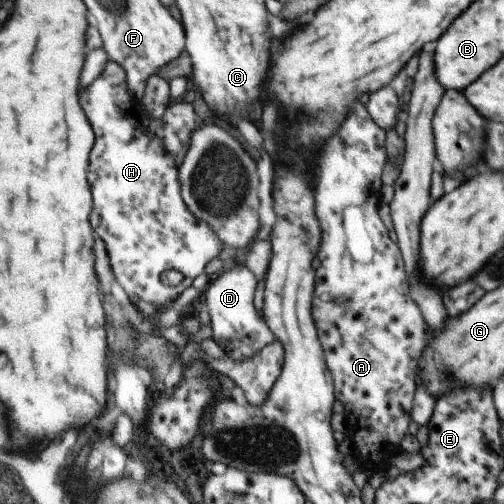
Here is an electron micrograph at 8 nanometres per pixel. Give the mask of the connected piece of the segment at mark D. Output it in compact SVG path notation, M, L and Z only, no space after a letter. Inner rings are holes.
M245 262L237 265L228 264L217 280L210 282L203 292L206 305L211 312L212 339L225 352L226 356L237 360L247 360L259 354L265 344L275 342L270 326L259 316L253 300L257 288L257 276Z

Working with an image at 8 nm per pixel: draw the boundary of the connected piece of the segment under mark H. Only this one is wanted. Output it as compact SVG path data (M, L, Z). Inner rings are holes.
M108 61L104 73L91 84L91 88L83 90L83 110L87 110L87 118L91 118L91 122L95 122L95 136L99 138L99 142L95 142L95 150L91 152L91 186L95 186L95 214L91 214L91 224L95 226L95 232L105 240L111 264L113 264L114 274L118 284L124 289L130 302L134 304L137 300L145 300L145 302L153 302L155 306L167 306L172 303L176 298L182 296L187 289L191 288L193 280L200 274L205 273L207 265L214 261L217 256L221 256L223 248L226 244L222 238L219 238L218 231L211 226L209 222L202 222L195 216L194 211L183 200L181 168L183 158L187 156L190 149L190 142L193 139L193 134L201 124L197 120L197 110L193 104L181 104L175 102L170 104L163 120L153 119L145 110L142 102L138 102L129 94L127 90L127 76L125 70L118 62ZM165 270L177 270L183 274L184 279L177 286L167 286L161 283L161 274Z

